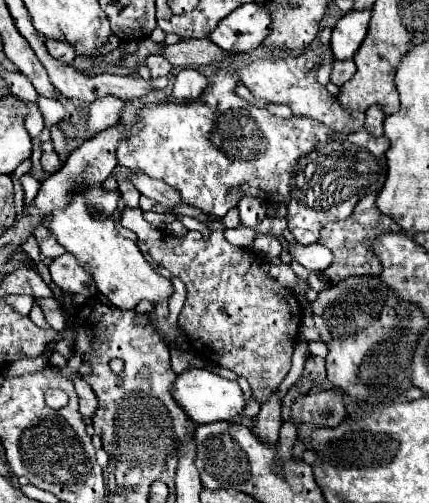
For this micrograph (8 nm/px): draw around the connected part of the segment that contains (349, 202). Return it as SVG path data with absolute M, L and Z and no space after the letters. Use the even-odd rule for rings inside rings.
M215 68L207 74L219 74L219 78L213 78L209 80L209 84L205 86L203 90L203 104L201 102L193 102L193 104L179 104L179 102L173 102L173 100L163 100L163 102L149 102L149 104L139 104L139 100L127 100L123 112L121 112L121 118L119 118L119 124L125 126L123 128L123 138L119 140L119 146L115 150L117 154L117 160L121 166L127 166L127 168L139 168L143 170L145 174L157 178L157 180L163 180L167 182L171 188L175 188L179 194L181 194L181 200L185 204L191 204L191 206L197 206L199 210L203 210L205 214L211 214L211 216L219 216L223 218L231 208L237 206L237 202L241 200L241 196L261 196L261 200L265 204L287 204L287 222L289 222L289 232L295 236L295 240L303 246L307 244L315 244L319 240L319 228L323 228L327 222L335 222L335 220L345 220L353 214L353 208L355 204L367 196L369 192L379 192L385 184L385 178L387 178L387 158L385 158L385 152L389 150L389 140L385 136L381 138L375 138L371 136L365 128L349 134L349 142L333 142L333 138L337 136L337 132L329 130L329 126L325 124L317 124L317 120L313 118L305 118L305 116L291 116L291 118L277 118L273 116L269 110L265 108L257 108L253 104L249 104L247 100L239 98L235 94L235 86L237 86L237 80L233 80L231 72L227 68ZM133 124L141 124L141 128L137 132L133 132Z

